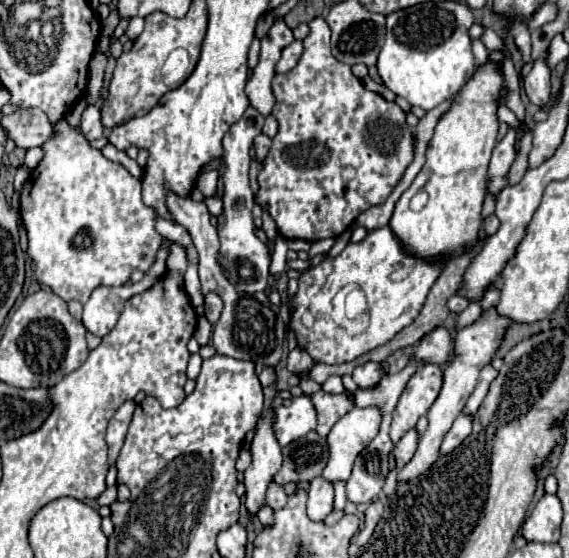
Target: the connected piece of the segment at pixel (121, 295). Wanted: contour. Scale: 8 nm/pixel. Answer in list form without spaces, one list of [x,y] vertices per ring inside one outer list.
[[[130,284],[118,286],[118,288],[100,286],[98,290],[94,290],[90,300],[84,304],[82,322],[84,322],[86,330],[100,338],[106,336],[114,328],[120,312],[124,310],[124,304],[130,296],[134,296],[134,288]]]

